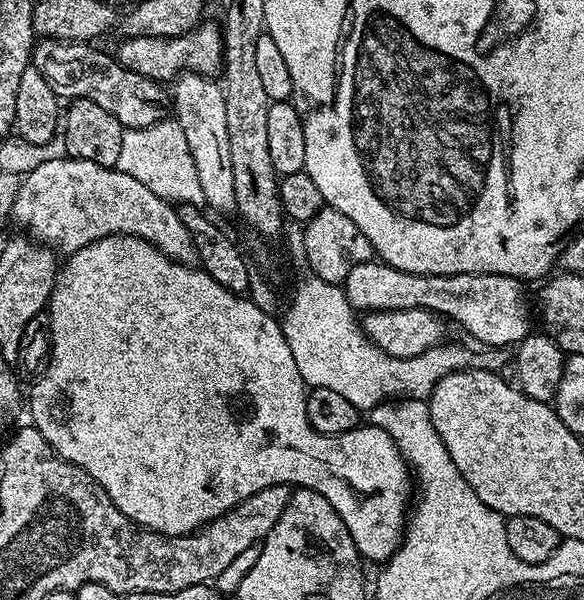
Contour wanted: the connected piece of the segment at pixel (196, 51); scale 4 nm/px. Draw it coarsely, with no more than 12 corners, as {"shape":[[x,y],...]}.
{"shape":[[219,23],[172,38],[130,36],[114,55],[157,82],[212,78],[224,63]]}

